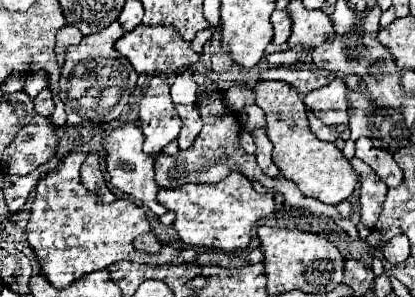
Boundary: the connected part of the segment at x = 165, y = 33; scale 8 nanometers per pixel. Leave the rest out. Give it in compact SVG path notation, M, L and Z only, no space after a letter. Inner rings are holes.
M137 26L131 32L125 32L117 42L115 50L123 54L135 68L137 74L177 74L193 66L201 56L191 50L191 42L183 40L173 26Z

